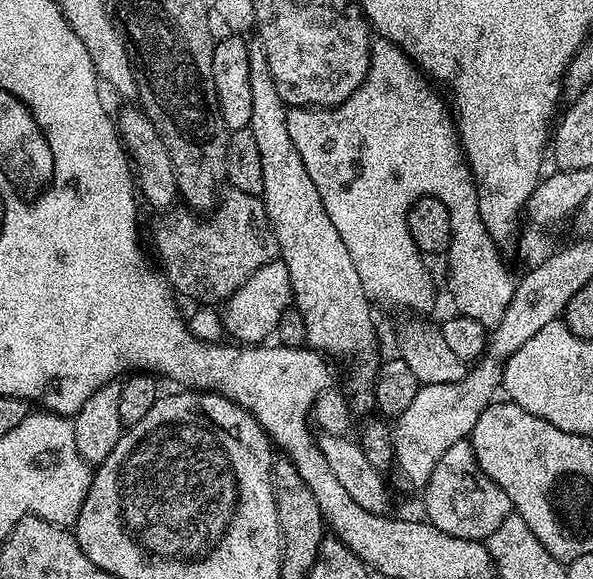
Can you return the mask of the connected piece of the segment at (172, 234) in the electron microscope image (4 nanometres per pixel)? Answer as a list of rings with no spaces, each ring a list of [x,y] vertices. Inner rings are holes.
[[[228,188],[223,191],[222,202],[223,198],[224,206],[217,205],[211,211],[212,218],[205,222],[192,214],[184,214],[181,218],[162,219],[156,230],[156,250],[160,253],[161,262],[159,265],[163,273],[167,274],[173,291],[181,299],[193,298],[193,303],[196,304],[215,303],[216,298],[228,299],[266,260],[261,242],[252,238],[258,225],[260,238],[264,241],[265,248],[272,253],[269,255],[279,255],[280,245],[276,243],[272,225],[268,223],[264,209],[257,209],[256,215],[251,214],[253,195]],[[240,238],[252,239],[249,242],[240,242]]]

